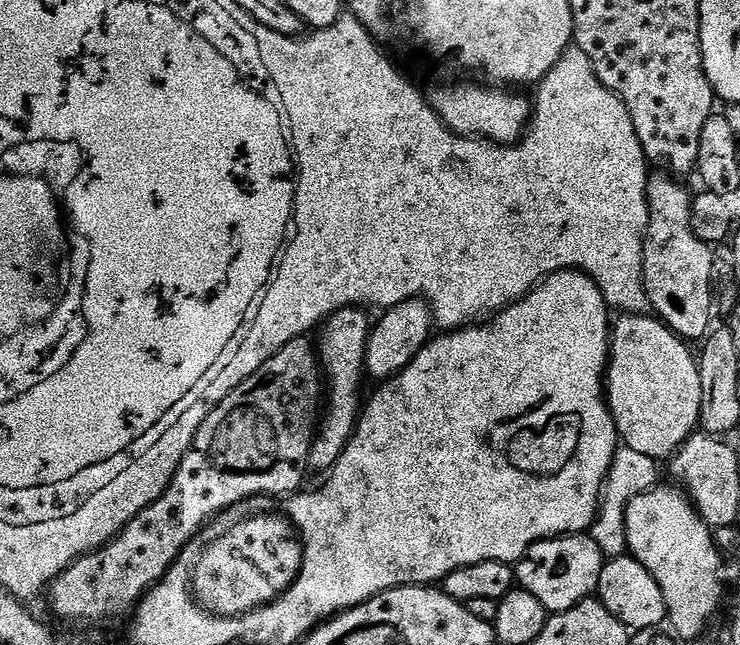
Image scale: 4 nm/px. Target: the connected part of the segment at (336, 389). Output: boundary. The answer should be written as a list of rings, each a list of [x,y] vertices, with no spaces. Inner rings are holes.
[[[359,307],[343,308],[329,316],[319,329],[318,335],[318,359],[323,375],[326,377],[326,412],[328,416],[321,415],[318,427],[312,437],[310,454],[308,455],[308,466],[311,471],[327,474],[338,462],[338,458],[344,453],[344,448],[350,442],[352,431],[356,429],[356,421],[362,411],[362,396],[360,400],[360,372],[362,376],[362,365],[364,363],[364,351],[368,345],[368,333],[370,331],[370,319],[367,311]]]

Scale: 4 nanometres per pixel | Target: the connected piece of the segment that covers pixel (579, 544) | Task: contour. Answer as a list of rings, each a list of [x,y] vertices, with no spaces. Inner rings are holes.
[[[590,534],[556,536],[552,540],[539,540],[538,543],[531,544],[524,551],[522,559],[516,561],[514,565],[516,584],[525,588],[530,594],[534,594],[534,598],[538,598],[538,602],[542,602],[542,606],[548,613],[565,612],[578,606],[578,602],[589,599],[596,592],[605,561],[604,551],[600,549],[598,542]]]

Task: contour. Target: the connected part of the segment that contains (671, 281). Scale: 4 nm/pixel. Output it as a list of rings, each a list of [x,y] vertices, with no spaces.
[[[652,174],[648,177],[648,230],[644,233],[644,289],[651,311],[664,325],[685,342],[703,341],[713,327],[712,321],[712,252],[692,229],[693,193],[683,188],[671,174]]]

